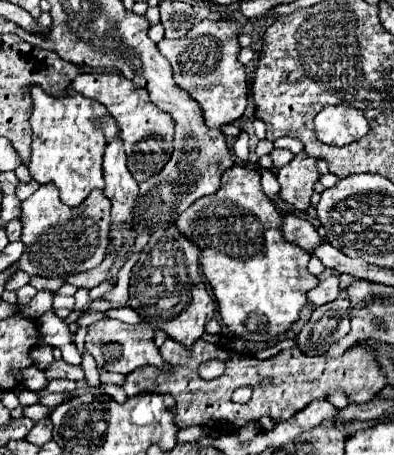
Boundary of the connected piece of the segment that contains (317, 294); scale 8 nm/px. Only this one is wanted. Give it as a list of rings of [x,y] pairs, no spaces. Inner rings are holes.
[[[330,276],[308,292],[308,302],[312,302],[312,306],[316,308],[316,306],[322,306],[326,302],[336,300],[340,296],[340,292],[342,292],[340,276]]]

